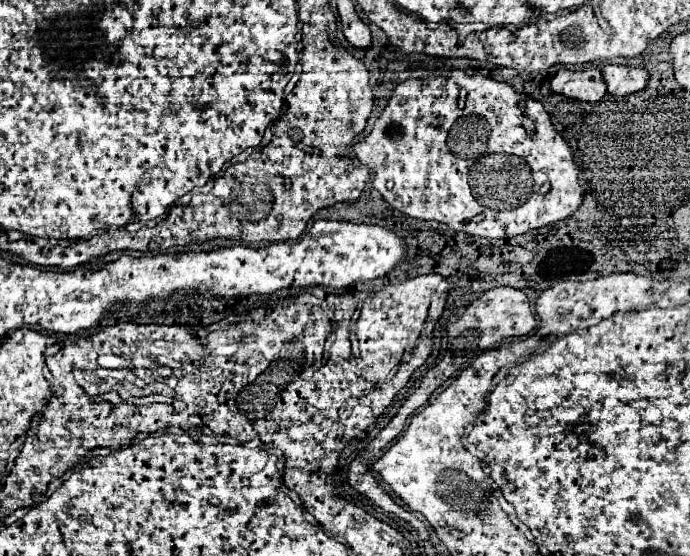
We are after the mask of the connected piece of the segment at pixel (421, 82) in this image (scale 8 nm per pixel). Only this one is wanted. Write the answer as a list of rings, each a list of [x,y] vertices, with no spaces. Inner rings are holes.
[[[461,69],[399,83],[373,131],[355,143],[353,151],[371,169],[373,187],[393,209],[413,219],[445,223],[467,235],[489,235],[489,239],[521,235],[569,217],[583,201],[573,151],[551,125],[543,105],[517,93],[509,83],[465,75]],[[477,215],[483,215],[489,225],[475,225],[473,217]]]

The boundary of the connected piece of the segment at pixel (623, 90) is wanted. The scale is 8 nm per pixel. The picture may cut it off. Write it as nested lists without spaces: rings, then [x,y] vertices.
[[[605,65],[601,67],[601,77],[607,85],[607,93],[615,97],[637,93],[649,81],[649,73],[643,67],[625,67],[625,65]]]

